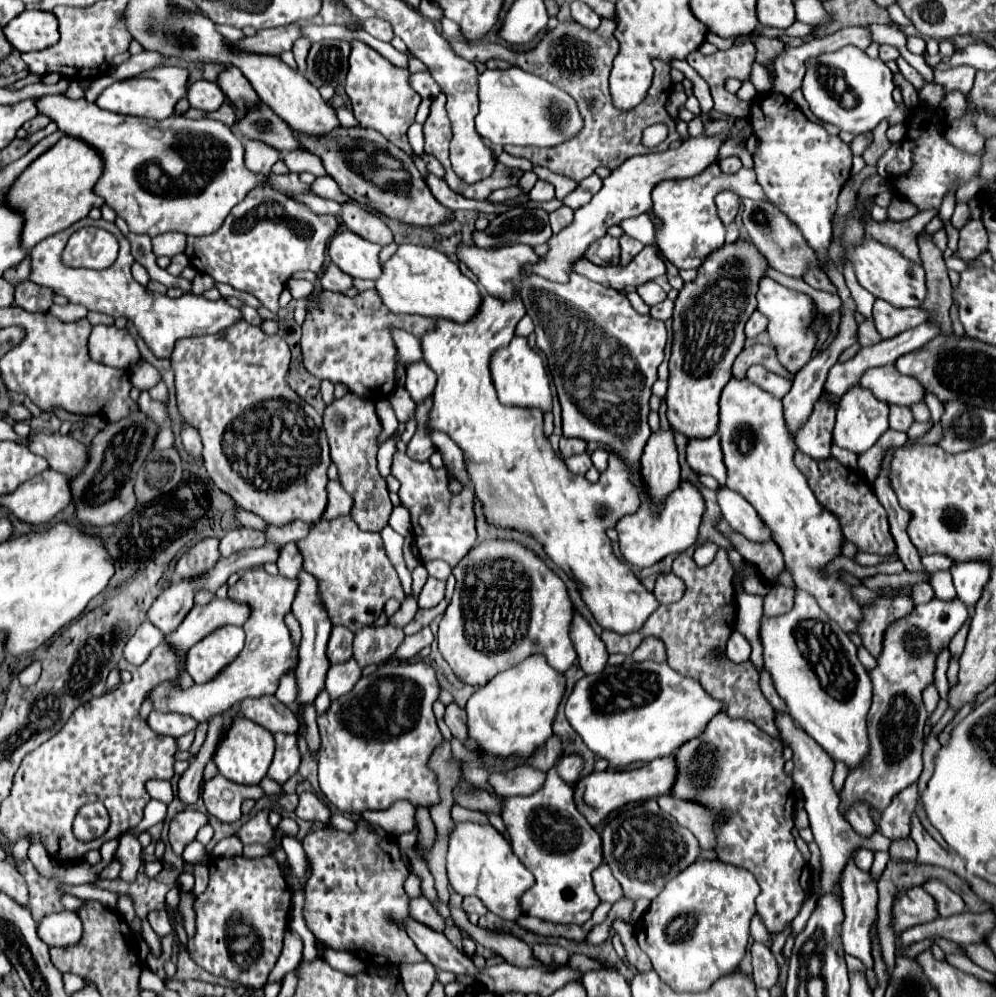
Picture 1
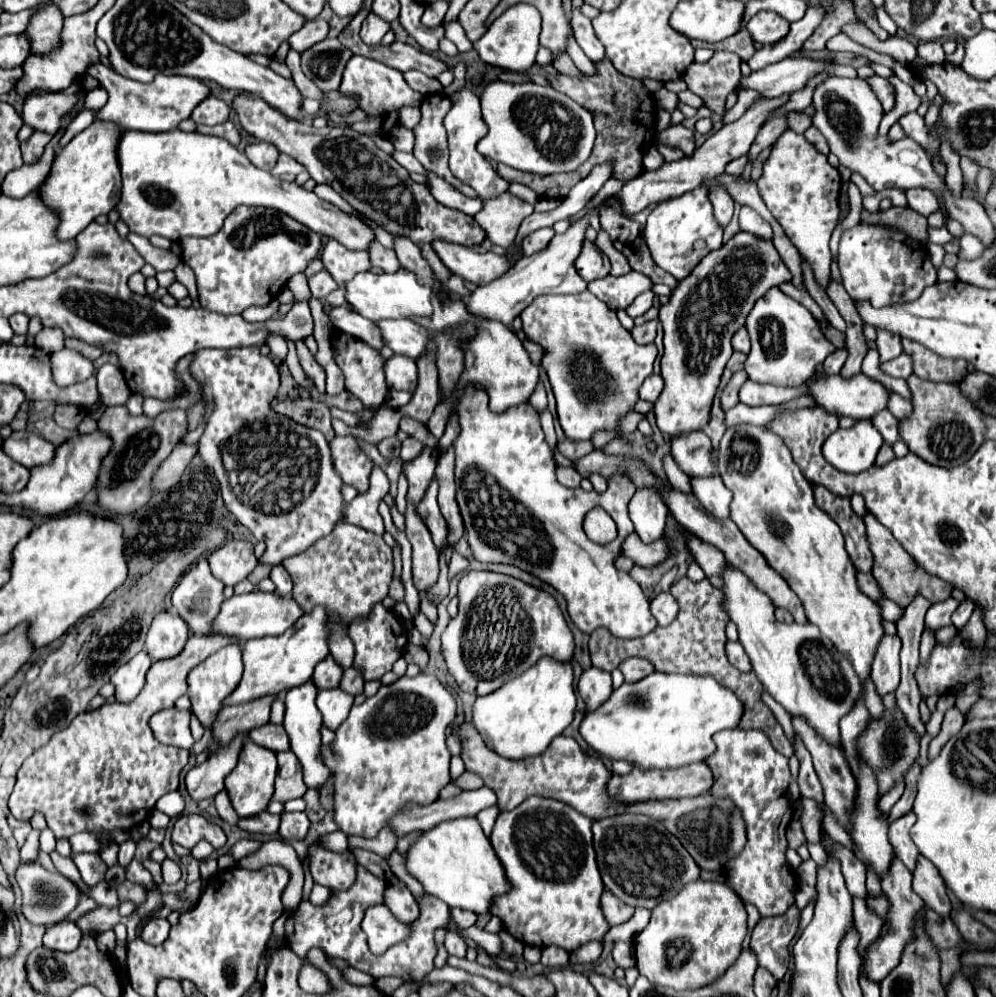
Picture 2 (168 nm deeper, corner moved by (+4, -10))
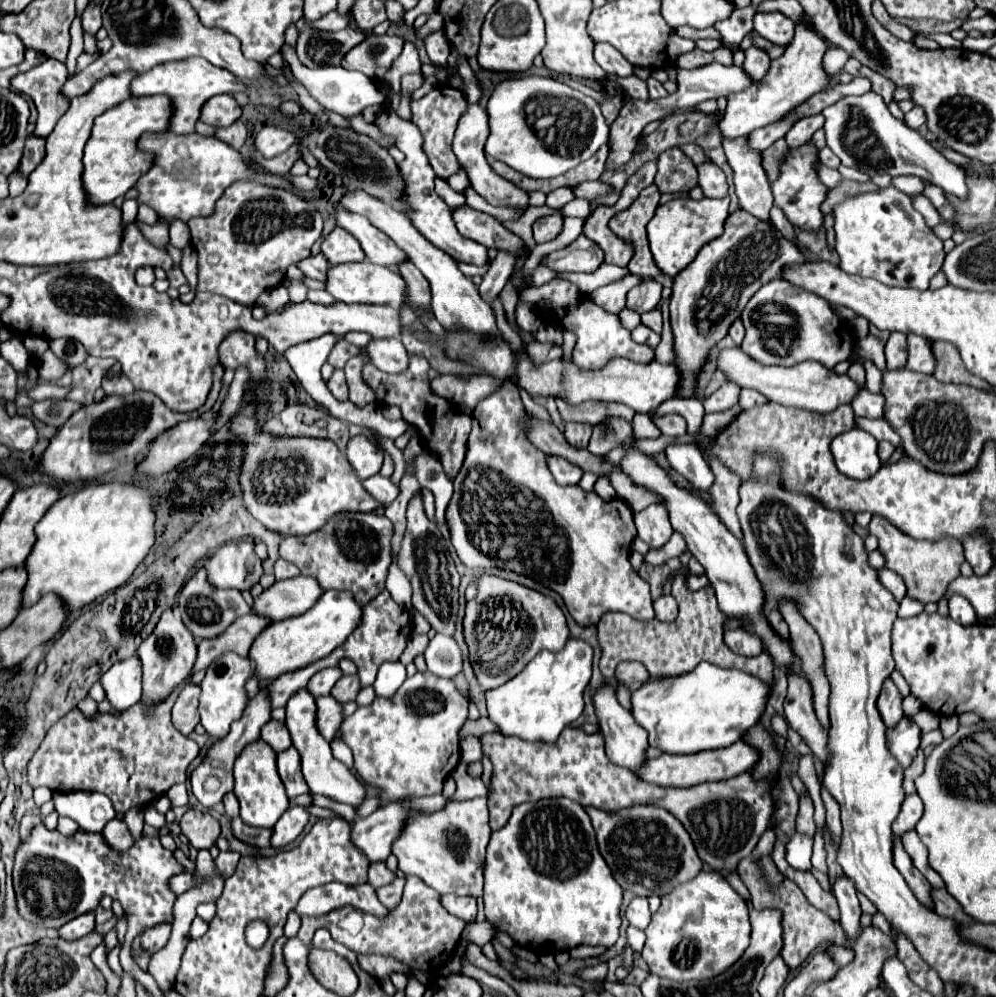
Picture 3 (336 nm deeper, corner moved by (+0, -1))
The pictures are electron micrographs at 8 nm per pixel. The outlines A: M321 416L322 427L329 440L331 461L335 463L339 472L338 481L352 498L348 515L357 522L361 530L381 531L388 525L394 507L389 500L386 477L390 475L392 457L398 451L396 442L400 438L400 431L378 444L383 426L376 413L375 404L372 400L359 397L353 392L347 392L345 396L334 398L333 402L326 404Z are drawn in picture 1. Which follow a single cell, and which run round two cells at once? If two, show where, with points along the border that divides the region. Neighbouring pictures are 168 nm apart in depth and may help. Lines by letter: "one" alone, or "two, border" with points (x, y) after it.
A: two, border (378, 444), (375, 455), (377, 468), (385, 478)

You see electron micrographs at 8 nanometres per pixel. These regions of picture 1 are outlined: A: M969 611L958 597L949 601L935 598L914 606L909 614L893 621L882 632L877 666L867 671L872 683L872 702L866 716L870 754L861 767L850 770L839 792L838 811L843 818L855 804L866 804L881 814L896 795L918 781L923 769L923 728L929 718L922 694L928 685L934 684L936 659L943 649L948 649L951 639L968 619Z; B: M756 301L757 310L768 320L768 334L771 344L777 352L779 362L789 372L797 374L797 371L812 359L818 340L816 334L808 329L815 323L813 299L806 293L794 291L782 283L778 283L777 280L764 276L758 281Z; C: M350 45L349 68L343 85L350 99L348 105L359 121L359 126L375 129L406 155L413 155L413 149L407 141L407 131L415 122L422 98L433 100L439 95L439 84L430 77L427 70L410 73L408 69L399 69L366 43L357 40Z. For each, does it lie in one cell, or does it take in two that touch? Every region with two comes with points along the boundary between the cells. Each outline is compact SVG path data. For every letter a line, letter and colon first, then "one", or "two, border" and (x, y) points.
A: one
B: one
C: two, border (410, 73), (407, 82), (421, 98)

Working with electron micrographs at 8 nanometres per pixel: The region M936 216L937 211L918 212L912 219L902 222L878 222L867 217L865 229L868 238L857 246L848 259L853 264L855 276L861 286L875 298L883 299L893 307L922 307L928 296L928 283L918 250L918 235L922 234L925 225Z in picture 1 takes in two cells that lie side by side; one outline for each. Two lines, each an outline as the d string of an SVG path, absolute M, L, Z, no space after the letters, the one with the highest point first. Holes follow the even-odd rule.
M937 211L918 212L912 219L902 222L890 220L878 222L867 217L865 229L868 237L886 247L896 249L910 261L922 264L918 250L918 235L922 234L925 225L936 216Z
M870 237L857 246L848 261L853 264L855 276L861 286L865 287L875 298L883 299L899 309L923 306L928 296L928 283L922 264L910 261L896 249L886 247Z

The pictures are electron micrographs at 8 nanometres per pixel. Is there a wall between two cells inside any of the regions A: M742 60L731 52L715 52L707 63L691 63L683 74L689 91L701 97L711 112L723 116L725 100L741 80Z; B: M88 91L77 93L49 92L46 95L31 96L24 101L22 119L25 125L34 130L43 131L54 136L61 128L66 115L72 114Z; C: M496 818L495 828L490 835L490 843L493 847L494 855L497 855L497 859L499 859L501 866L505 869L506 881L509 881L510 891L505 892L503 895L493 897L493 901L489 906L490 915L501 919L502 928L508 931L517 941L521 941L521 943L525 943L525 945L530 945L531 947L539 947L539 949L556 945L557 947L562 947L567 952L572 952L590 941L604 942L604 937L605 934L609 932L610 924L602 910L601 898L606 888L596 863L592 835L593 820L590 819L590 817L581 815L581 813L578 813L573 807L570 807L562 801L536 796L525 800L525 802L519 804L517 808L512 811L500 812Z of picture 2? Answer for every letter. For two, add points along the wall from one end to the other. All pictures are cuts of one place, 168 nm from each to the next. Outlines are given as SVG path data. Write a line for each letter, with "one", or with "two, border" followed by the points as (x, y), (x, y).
A: one
B: one
C: one

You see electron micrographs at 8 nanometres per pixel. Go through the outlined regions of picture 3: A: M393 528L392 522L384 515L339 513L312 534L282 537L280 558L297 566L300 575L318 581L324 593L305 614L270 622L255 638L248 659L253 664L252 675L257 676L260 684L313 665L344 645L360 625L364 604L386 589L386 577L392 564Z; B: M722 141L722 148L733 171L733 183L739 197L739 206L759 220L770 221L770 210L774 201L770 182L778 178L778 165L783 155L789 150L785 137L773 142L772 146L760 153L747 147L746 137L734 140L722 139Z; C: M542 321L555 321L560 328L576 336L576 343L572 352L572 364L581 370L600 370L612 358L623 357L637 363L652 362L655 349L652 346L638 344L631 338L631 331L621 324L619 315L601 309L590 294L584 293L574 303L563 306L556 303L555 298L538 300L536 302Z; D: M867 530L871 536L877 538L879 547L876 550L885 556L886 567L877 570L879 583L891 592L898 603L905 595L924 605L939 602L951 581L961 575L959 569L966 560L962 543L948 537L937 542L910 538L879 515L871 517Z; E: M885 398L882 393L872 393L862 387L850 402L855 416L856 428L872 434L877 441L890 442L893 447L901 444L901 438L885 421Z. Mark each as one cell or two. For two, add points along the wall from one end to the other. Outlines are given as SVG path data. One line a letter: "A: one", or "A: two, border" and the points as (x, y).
A: two, border (324, 591), (331, 588), (347, 590), (362, 606)
B: two, border (760, 153), (761, 166), (770, 181)
C: one
D: two, border (886, 566), (902, 579), (906, 594)
E: two, border (856, 416), (870, 418), (884, 419)

